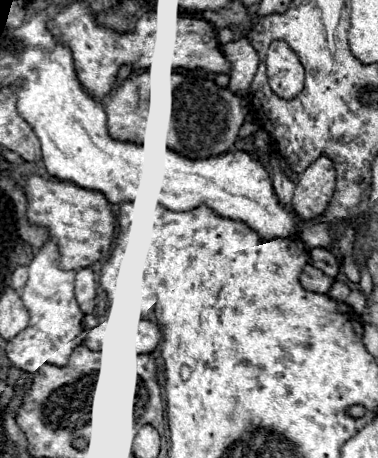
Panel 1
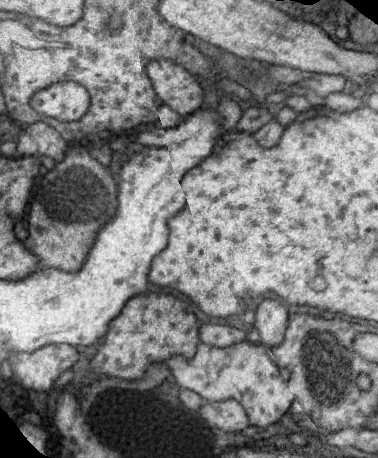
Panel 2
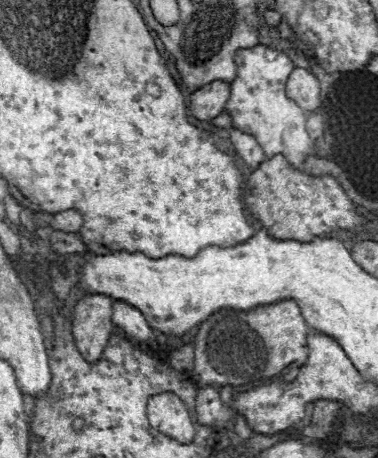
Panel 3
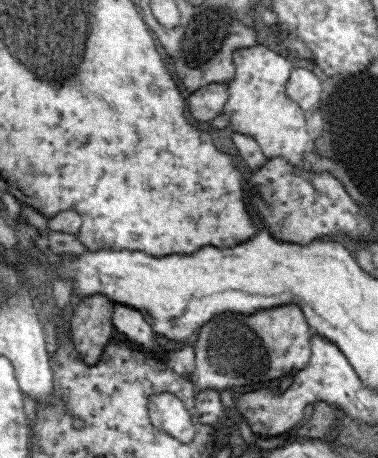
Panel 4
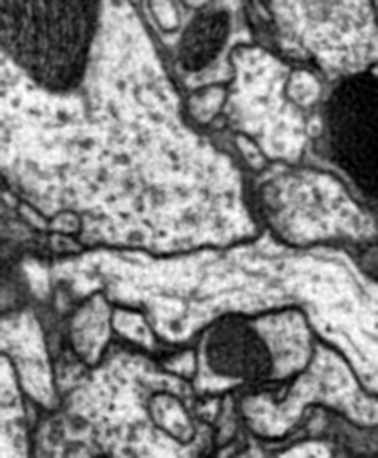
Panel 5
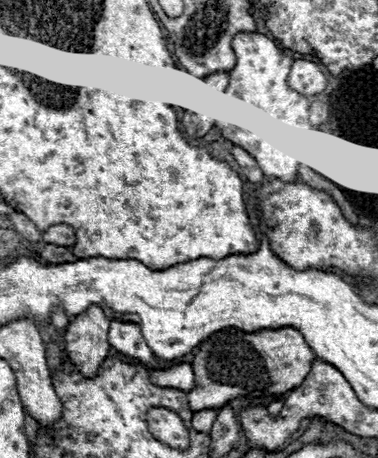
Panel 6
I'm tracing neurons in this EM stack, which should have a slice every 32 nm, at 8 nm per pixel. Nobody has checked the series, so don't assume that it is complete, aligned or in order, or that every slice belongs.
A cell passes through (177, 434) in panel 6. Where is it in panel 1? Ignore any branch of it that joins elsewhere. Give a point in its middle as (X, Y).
(284, 74)

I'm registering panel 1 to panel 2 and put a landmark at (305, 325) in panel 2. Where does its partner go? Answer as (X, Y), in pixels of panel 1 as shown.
(148, 370)

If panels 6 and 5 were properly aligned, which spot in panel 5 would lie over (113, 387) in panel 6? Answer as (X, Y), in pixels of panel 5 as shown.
(116, 376)

